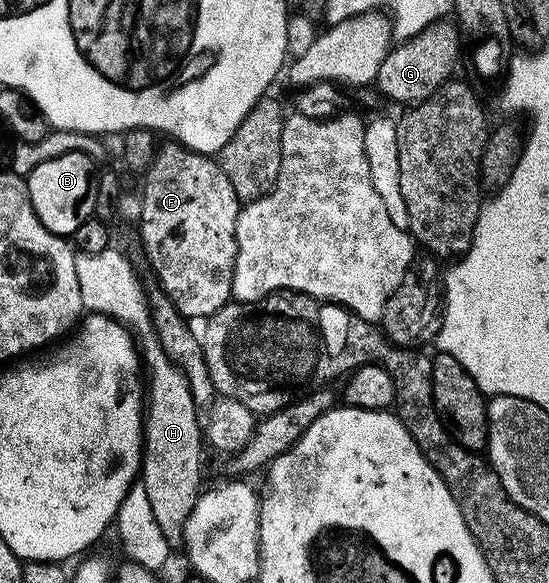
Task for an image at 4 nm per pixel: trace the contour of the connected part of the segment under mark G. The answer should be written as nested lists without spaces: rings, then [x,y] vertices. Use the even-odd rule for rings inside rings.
[[[448,24],[427,25],[418,35],[401,40],[388,50],[386,59],[382,59],[382,67],[378,67],[374,82],[381,98],[388,100],[389,97],[390,100],[397,101],[400,107],[411,107],[425,101],[434,90],[453,76],[452,68],[456,65],[460,45],[456,42],[457,26]]]

